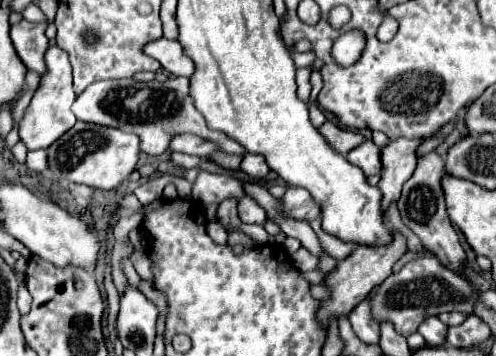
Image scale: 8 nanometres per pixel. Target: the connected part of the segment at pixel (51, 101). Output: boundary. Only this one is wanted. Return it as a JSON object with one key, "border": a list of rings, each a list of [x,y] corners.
{"border":[[[49,46],[49,50],[45,52],[45,66],[47,70],[41,76],[39,88],[35,90],[33,100],[27,106],[25,116],[19,124],[19,138],[25,142],[27,150],[49,148],[61,134],[65,134],[77,122],[75,114],[71,112],[71,104],[75,102],[75,92],[73,92],[73,82],[71,82],[69,56],[59,46]]]}

